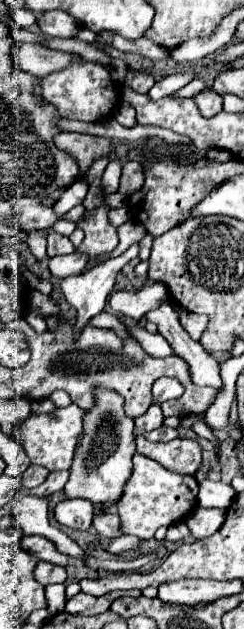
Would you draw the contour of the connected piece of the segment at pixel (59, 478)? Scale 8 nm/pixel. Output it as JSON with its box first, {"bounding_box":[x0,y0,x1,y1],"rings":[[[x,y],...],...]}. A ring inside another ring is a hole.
{"bounding_box":[19,470,69,497],"rings":[[[69,470],[66,472],[55,471],[49,473],[47,479],[38,487],[30,489],[19,489],[21,495],[36,495],[39,497],[48,497],[55,492],[61,491],[69,478]]]}

